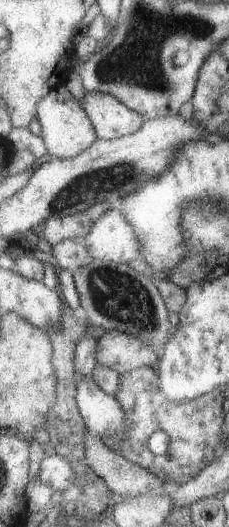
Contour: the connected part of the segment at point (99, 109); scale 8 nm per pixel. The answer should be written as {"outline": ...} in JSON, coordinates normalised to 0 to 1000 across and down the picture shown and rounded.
{"outline":[[[380,175],[354,190],[358,201],[402,226],[406,237],[419,241],[419,254],[428,264],[489,266],[524,262],[594,249],[607,249],[638,231],[629,220],[603,211],[581,211],[555,203],[528,190],[472,176],[441,175]]]}

